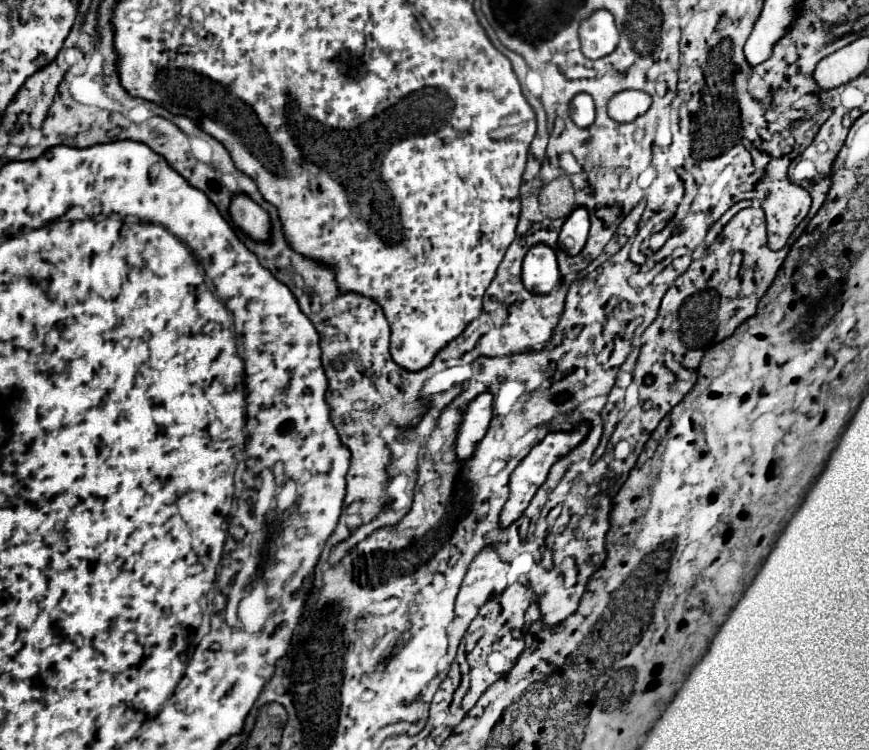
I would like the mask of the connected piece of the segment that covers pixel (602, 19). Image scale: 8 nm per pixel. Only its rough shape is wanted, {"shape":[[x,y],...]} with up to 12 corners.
{"shape":[[595,11],[579,27],[581,51],[599,59],[615,51],[613,15]]}

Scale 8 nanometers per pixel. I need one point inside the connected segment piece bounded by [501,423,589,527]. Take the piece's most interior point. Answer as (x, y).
(529, 476)

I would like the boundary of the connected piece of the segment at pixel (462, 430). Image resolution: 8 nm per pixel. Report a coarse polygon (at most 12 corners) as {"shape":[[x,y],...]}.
{"shape":[[491,393],[473,399],[457,429],[457,459],[469,459],[491,421]]}

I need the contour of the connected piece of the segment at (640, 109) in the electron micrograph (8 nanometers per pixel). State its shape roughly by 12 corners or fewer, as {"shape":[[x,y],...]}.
{"shape":[[621,91],[609,101],[609,117],[629,123],[647,113],[645,91]]}

